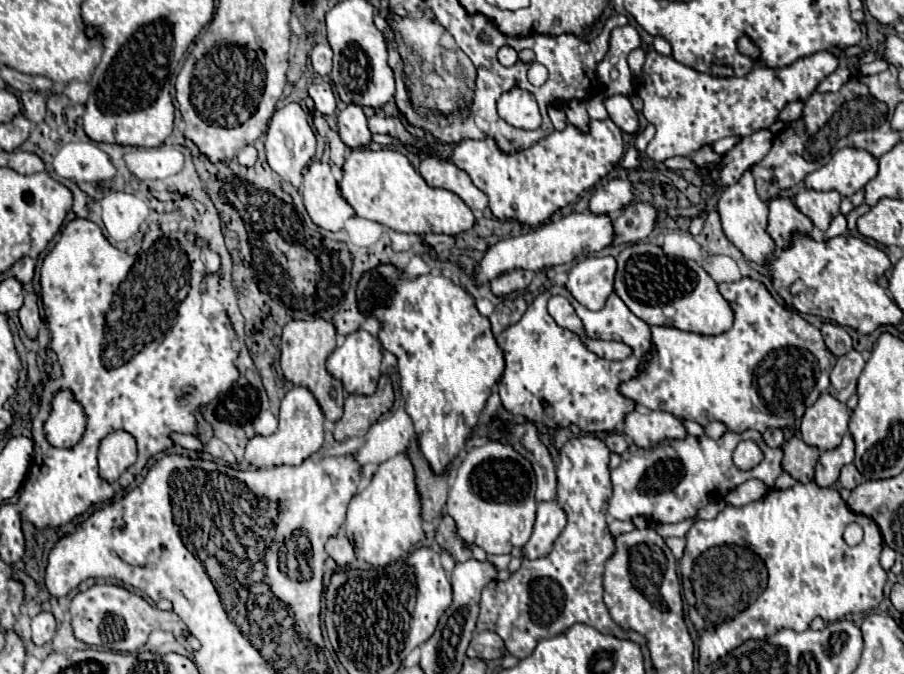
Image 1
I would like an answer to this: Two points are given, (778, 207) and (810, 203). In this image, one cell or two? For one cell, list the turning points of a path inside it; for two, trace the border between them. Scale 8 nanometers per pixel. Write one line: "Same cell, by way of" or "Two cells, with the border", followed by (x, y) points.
Two cells, with the border (793, 199), (795, 206), (805, 216), (810, 218), (813, 225)

